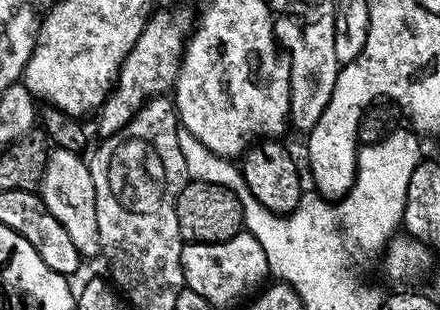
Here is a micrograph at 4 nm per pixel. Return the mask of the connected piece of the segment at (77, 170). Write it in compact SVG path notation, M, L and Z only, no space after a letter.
M56 146L50 149L41 185L41 199L49 214L53 214L53 218L57 218L61 226L65 226L73 246L77 246L80 257L100 255L97 234L97 190L93 190L91 169L82 155Z

